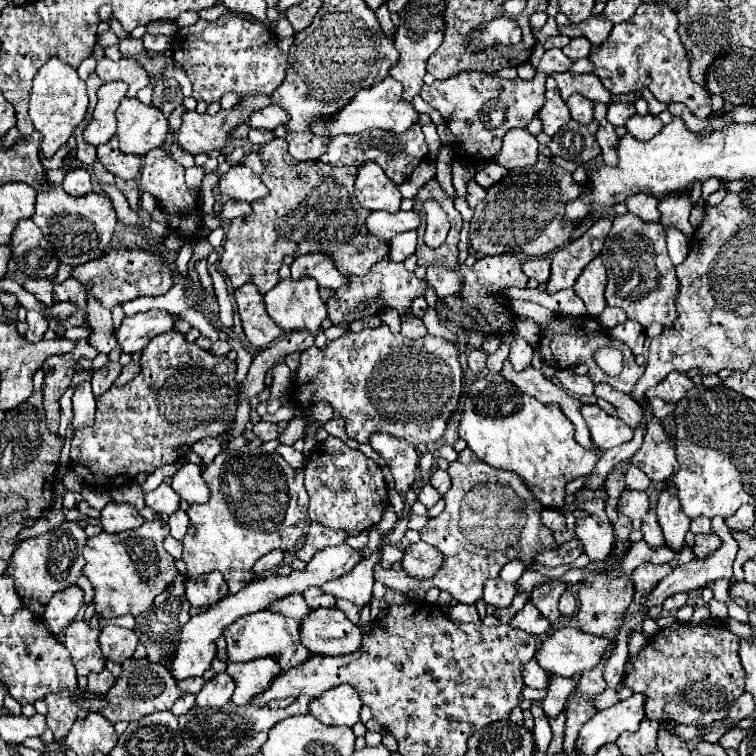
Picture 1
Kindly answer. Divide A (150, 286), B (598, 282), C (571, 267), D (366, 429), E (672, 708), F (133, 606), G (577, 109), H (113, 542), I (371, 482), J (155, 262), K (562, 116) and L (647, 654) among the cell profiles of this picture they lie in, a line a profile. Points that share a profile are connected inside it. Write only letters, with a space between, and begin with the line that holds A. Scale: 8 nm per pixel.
A J
B
C
D
E L
F H
G
I
K

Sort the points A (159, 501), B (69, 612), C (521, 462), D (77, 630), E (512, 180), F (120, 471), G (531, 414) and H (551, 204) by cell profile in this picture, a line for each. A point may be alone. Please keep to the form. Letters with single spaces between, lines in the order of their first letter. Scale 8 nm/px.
A
B
C G
D
E H
F

